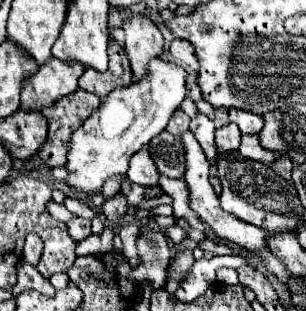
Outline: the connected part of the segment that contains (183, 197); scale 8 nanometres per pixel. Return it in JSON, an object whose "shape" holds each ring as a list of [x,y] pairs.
{"shape":[[[160,175],[159,186],[164,193],[168,194],[173,199],[174,216],[178,219],[184,217],[188,224],[198,230],[204,230],[203,222],[198,218],[197,214],[189,207],[189,190],[185,181],[180,179],[169,179],[166,176]]]}

